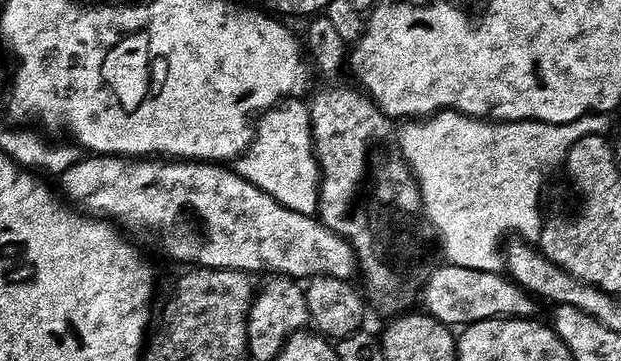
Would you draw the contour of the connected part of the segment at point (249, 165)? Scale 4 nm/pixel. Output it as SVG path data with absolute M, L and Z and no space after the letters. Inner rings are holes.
M285 100L256 119L253 142L236 159L235 169L251 184L270 194L275 201L300 214L317 214L317 192L321 172L313 149L313 130L309 127L309 107L301 100Z

